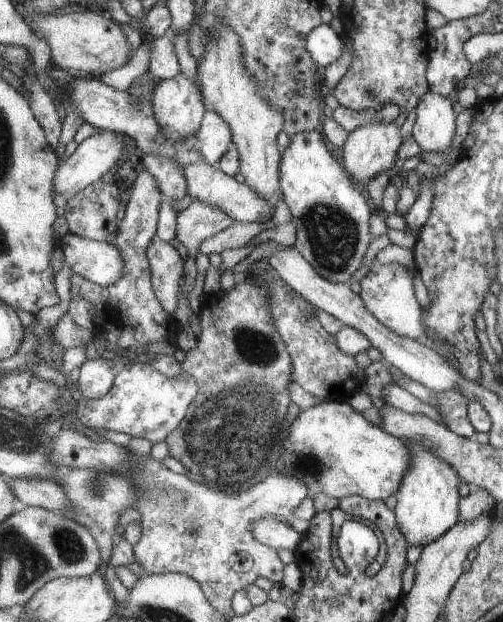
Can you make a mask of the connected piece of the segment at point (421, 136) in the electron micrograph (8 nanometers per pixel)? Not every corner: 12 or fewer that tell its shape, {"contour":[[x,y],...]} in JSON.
{"contour":[[428,90],[412,135],[422,153],[454,147],[453,97]]}

